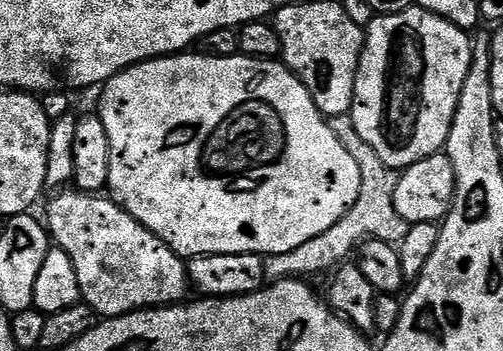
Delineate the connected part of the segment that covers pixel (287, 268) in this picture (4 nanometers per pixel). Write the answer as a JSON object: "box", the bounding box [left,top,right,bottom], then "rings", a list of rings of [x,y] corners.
{"box":[263,114,409,283],"rings":[[[350,114],[330,119],[329,125],[337,140],[341,140],[341,148],[345,148],[345,152],[349,152],[349,156],[357,160],[357,168],[361,168],[361,192],[349,212],[345,212],[345,216],[341,216],[341,220],[337,220],[337,224],[333,224],[329,232],[321,232],[321,236],[305,240],[305,244],[301,244],[301,248],[293,248],[293,252],[270,255],[263,264],[263,277],[268,283],[282,282],[284,278],[303,280],[308,277],[306,274],[334,271],[340,264],[346,263],[350,259],[347,257],[350,254],[352,257],[363,242],[375,239],[399,244],[407,234],[409,223],[397,216],[397,208],[393,204],[400,171],[387,166],[385,160],[381,160],[381,156],[377,156],[377,152],[373,152],[373,148],[369,148],[365,140],[361,140],[357,128],[353,128]]]}

